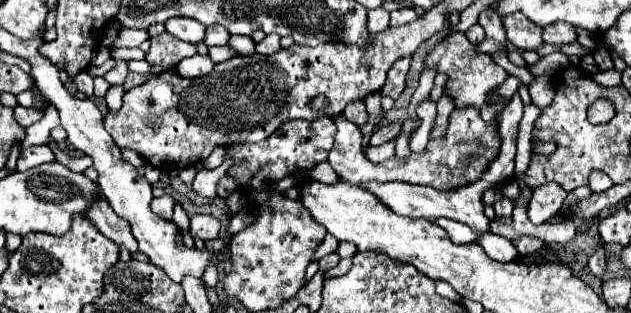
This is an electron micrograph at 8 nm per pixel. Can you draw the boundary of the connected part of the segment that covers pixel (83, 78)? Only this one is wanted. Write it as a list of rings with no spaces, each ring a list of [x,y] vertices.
[[[87,69],[79,71],[73,79],[75,79],[75,87],[77,87],[79,91],[83,91],[87,97],[93,95],[93,79],[91,79],[91,75],[87,73]]]

